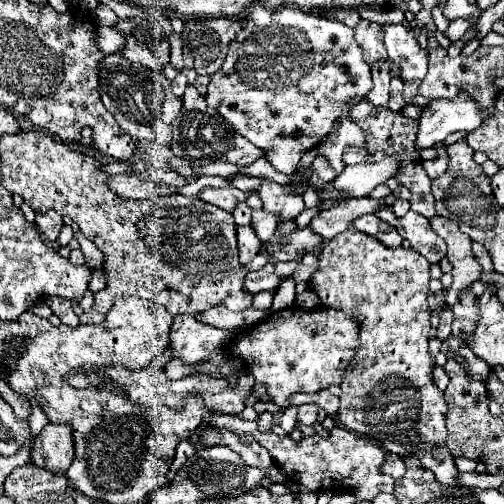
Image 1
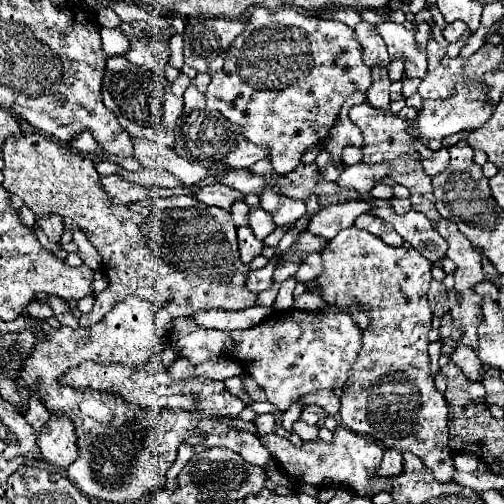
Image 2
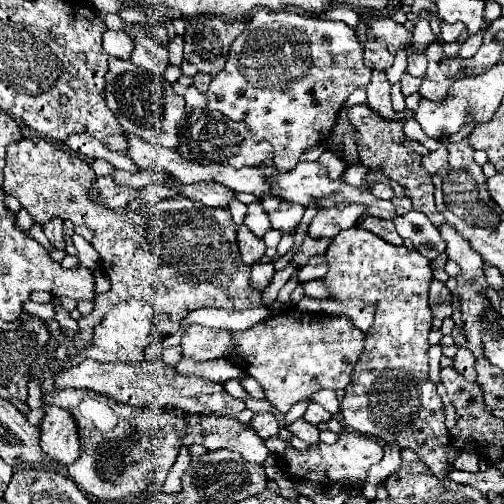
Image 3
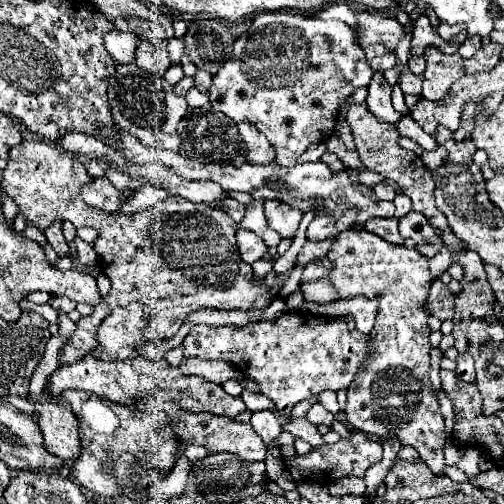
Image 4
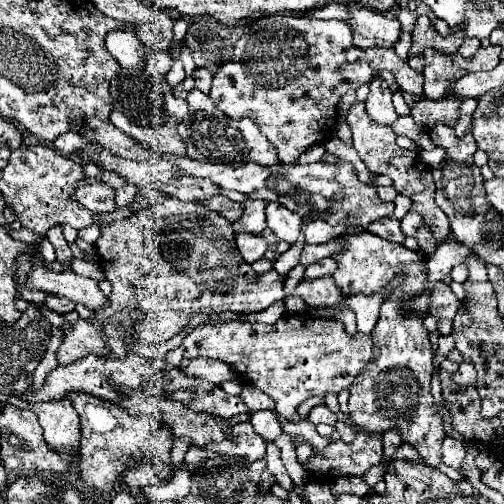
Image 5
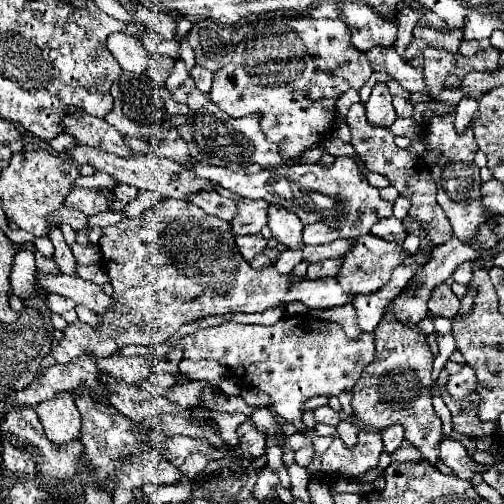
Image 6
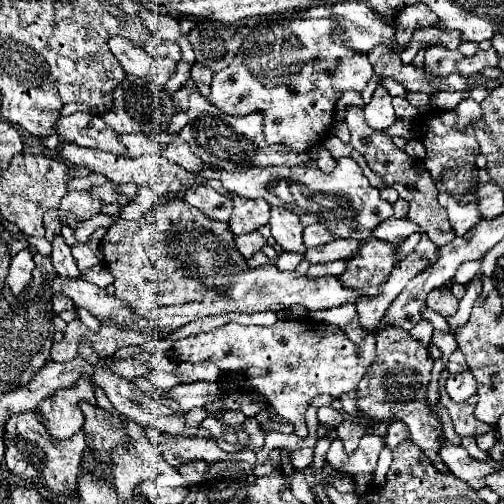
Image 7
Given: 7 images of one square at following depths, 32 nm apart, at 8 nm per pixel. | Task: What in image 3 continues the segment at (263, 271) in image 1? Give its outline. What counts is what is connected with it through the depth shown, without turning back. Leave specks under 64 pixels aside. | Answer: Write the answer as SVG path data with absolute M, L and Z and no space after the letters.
M256 262L252 266L252 286L254 288L266 288L268 286L268 278L272 278L272 264L264 264L264 262Z

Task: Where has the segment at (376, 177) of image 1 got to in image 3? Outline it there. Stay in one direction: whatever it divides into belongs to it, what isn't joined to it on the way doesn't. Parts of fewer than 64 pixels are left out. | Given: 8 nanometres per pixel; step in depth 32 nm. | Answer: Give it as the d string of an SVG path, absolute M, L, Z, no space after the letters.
M356 164L356 166L346 168L346 172L344 172L344 180L346 180L348 184L356 186L356 188L370 188L370 186L364 182L364 176L370 174L370 172L372 172L372 170L364 168L362 164Z

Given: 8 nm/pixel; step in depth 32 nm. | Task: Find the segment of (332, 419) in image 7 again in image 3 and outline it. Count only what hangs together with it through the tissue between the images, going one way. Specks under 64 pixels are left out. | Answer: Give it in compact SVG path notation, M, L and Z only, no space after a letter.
M310 404L308 406L308 410L306 410L306 414L304 414L304 420L306 422L310 422L310 424L320 424L320 422L328 422L332 418L332 414L330 412L326 412L320 404Z

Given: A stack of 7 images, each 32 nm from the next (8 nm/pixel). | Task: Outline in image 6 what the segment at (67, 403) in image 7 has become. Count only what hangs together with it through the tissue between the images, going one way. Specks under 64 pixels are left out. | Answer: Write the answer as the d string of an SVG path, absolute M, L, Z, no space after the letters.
M80 386L72 392L60 392L58 396L40 402L34 412L38 414L48 440L54 444L64 444L80 436L82 428L82 416L74 404L80 396L94 396L94 392L88 386Z

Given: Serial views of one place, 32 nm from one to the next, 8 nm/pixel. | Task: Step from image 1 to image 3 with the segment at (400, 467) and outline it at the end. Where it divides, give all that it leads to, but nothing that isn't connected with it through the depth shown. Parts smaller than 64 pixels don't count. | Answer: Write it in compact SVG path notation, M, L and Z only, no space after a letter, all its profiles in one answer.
M394 444L384 446L384 458L382 458L378 464L374 464L374 466L368 470L368 474L366 474L366 484L362 495L367 500L374 500L377 485L380 484L380 482L384 482L384 480L396 470L396 464L400 464L398 458L400 458L400 448L394 448Z

